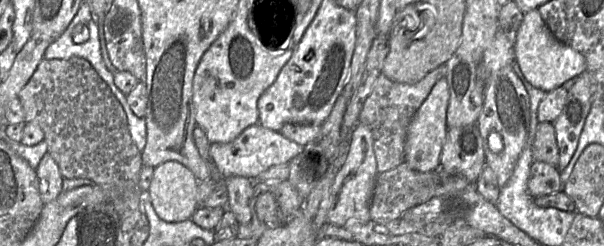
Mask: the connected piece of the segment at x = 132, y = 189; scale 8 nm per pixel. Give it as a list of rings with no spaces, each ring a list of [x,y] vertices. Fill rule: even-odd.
[[[72,57],[67,60],[42,59],[28,83],[19,92],[18,99],[24,109],[25,123],[36,122],[43,130],[44,141],[47,143],[47,152],[58,164],[60,173],[64,179],[87,178],[92,180],[95,184],[121,188],[121,197],[116,198],[112,202],[115,210],[120,216],[120,219],[123,217],[125,211],[142,210],[142,192],[146,192],[139,186],[139,175],[143,165],[142,152],[138,149],[131,137],[128,119],[124,108],[114,96],[108,84],[100,77],[89,61],[81,57]]]

